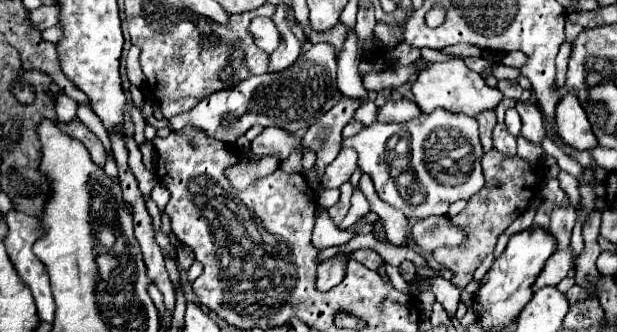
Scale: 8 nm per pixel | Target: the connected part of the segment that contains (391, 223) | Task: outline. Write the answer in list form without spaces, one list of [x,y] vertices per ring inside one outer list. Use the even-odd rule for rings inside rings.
[[[362,174],[358,188],[360,188],[360,190],[364,192],[364,196],[370,200],[370,206],[372,206],[370,210],[382,218],[382,222],[384,222],[384,226],[386,226],[388,242],[392,242],[394,246],[410,246],[410,242],[408,242],[410,220],[404,218],[404,216],[400,214],[400,210],[396,210],[394,206],[384,204],[384,202],[378,198],[378,194],[376,194],[376,190],[374,190],[374,184],[372,184],[372,180],[370,180],[368,174]]]

